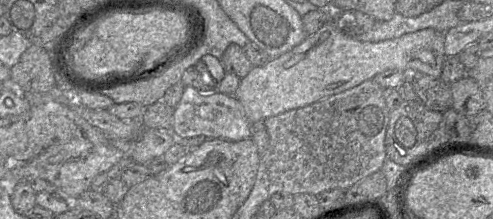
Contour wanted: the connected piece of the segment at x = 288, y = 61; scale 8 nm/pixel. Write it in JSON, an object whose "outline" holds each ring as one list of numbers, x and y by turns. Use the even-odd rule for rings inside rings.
{"outline":[[333,21,325,24,315,34,307,36,304,41,289,52,271,58,264,66,253,66,249,74,241,79,235,96,243,106,247,119,251,123,255,123,345,92,364,81,372,80,376,75,386,70,393,69,407,74,425,74,440,77,445,59,443,34,433,29,404,34,390,40,362,42,341,32]]}

